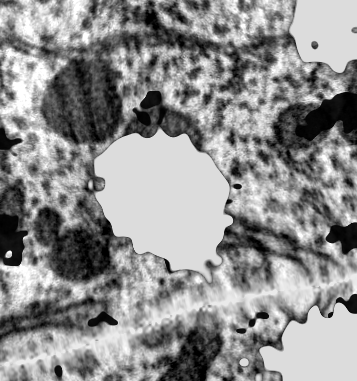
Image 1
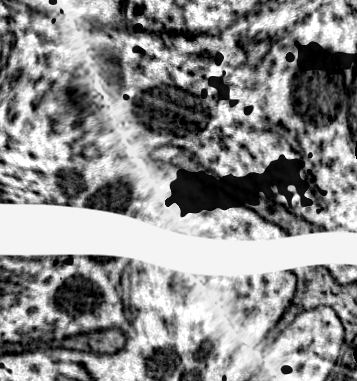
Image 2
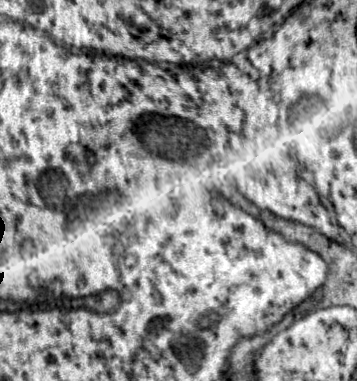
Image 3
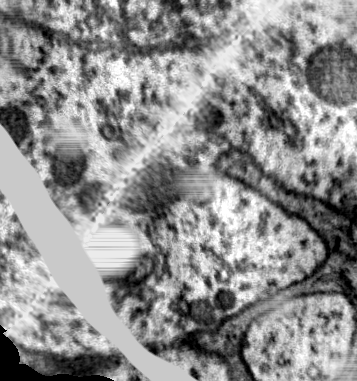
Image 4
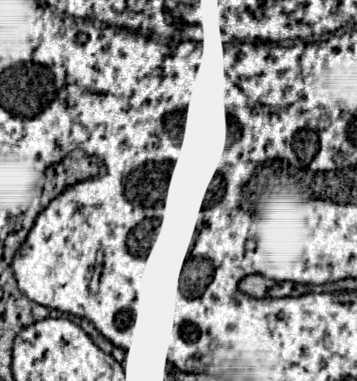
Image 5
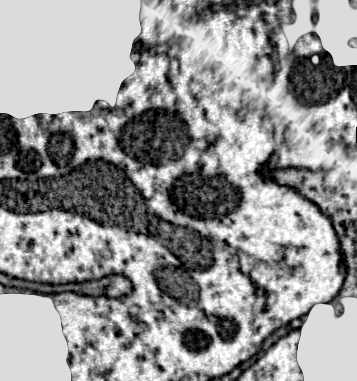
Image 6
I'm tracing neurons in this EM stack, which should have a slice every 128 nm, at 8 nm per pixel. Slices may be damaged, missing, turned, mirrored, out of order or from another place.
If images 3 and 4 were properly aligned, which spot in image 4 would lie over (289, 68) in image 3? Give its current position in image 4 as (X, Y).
(310, 31)

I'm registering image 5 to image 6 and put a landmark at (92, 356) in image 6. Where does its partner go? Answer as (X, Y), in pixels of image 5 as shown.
(285, 357)

